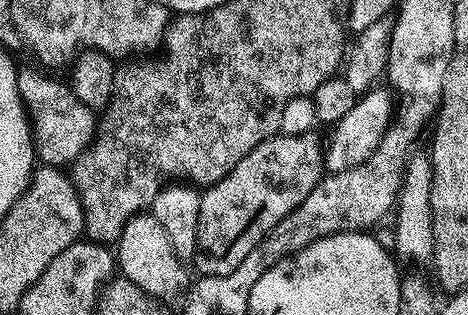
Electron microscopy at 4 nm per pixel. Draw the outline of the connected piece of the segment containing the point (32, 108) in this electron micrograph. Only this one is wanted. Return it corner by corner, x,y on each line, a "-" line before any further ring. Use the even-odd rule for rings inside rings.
22,67
18,71
17,89
31,119
35,156
42,165
64,169
66,166
72,166
81,157
87,144
85,116
93,116
95,110
79,102
79,98
75,98
72,87
66,81
64,84
63,81
53,77
56,75
46,74
36,67
33,68
-
44,74
49,76
44,76

